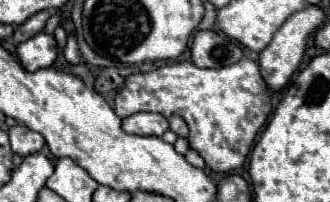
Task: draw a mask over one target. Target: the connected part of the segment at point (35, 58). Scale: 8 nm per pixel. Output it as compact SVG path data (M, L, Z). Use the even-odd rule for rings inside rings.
M40 32L34 38L22 42L16 48L16 58L22 64L24 70L28 72L36 72L40 68L50 68L54 64L58 56L58 48L56 48L56 40L54 36Z

